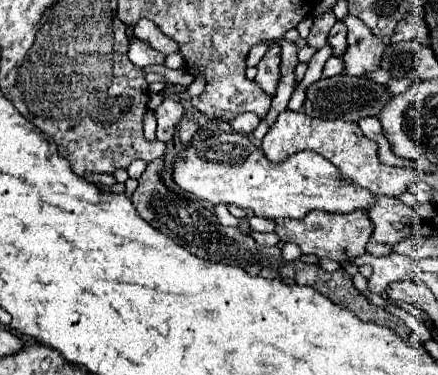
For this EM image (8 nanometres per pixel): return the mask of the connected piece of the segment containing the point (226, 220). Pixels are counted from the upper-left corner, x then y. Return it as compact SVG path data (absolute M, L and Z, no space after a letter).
M224 203L214 205L214 217L216 217L216 221L218 221L218 223L228 225L228 227L236 227L236 225L239 225L240 223L239 219L232 217L232 215L228 213L228 209L226 209L226 205L224 205Z

